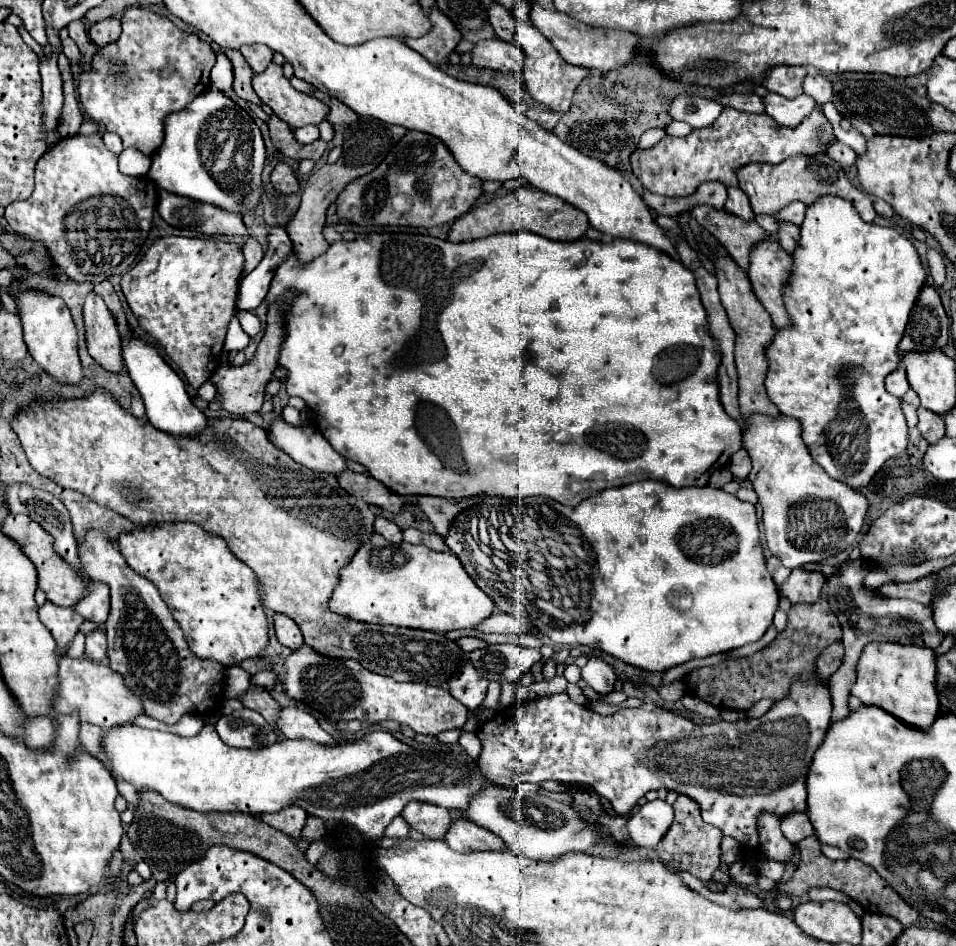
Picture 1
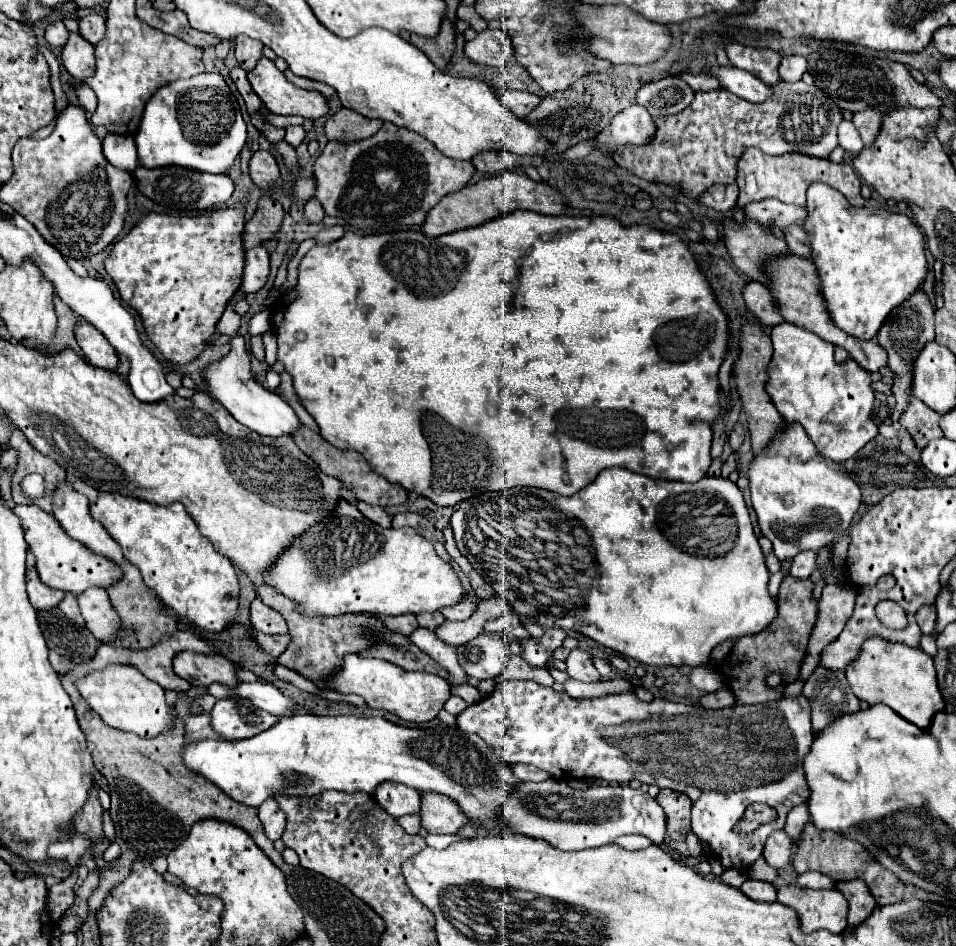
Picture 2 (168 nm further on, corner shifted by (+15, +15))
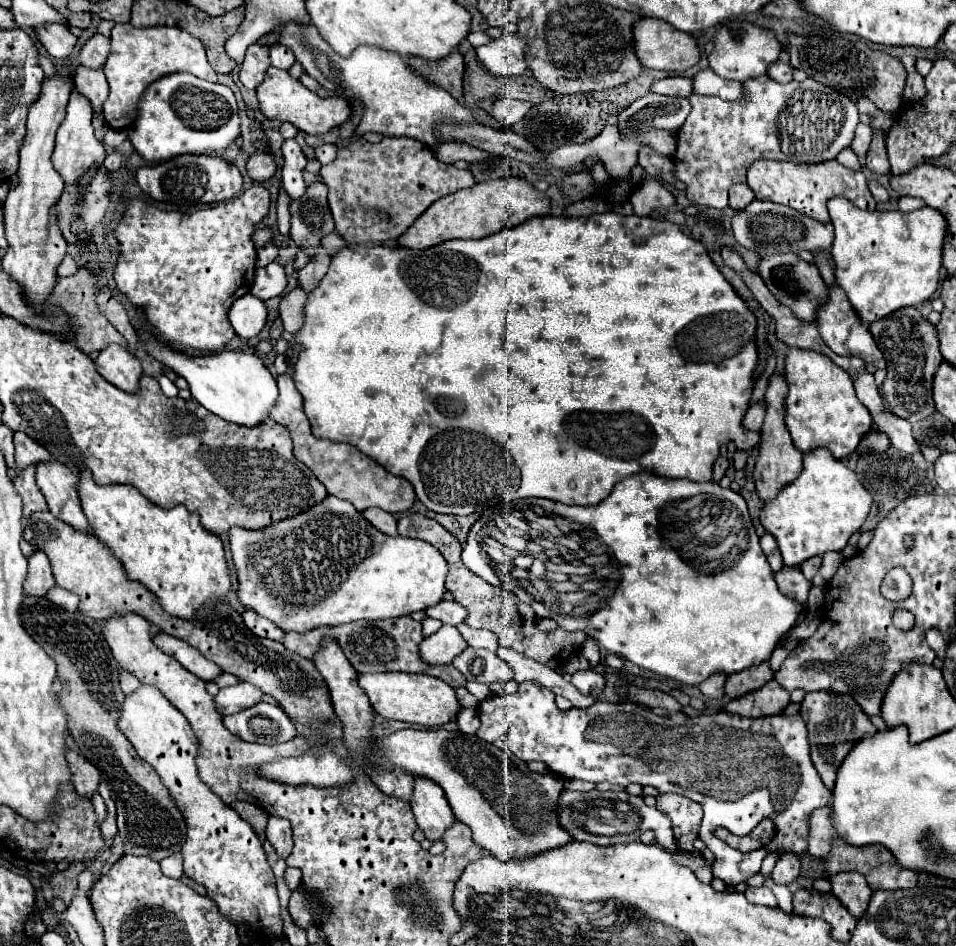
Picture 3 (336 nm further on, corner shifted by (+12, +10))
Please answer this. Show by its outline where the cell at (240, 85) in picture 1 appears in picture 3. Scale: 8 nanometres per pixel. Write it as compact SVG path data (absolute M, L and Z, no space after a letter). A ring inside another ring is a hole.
M314 183L306 189L300 201L290 203L292 229L290 239L302 249L316 249L328 233L334 231L332 213L328 207L328 189L324 183Z

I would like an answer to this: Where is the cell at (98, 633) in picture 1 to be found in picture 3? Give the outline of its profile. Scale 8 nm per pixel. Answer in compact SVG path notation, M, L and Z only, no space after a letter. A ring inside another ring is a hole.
M54 585L52 589L48 589L46 597L48 597L54 605L60 605L62 609L66 609L66 611L70 611L70 613L78 611L78 595L72 593L72 591L68 591L68 589L62 589L62 587Z

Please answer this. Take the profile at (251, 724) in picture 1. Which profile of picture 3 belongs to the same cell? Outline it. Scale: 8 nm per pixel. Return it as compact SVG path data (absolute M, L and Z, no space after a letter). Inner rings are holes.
M258 703L240 713L224 717L224 727L248 743L264 743L276 745L294 739L296 725L288 719L288 715L278 705Z

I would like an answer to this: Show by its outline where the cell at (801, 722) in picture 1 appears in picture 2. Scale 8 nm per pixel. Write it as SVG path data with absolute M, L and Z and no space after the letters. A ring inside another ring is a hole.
M507 680L501 682L493 694L457 714L457 726L461 732L473 732L485 740L505 764L533 764L557 780L597 778L609 784L641 780L645 784L683 792L693 804L693 832L713 848L713 854L725 868L747 870L761 856L767 836L783 828L787 812L809 798L803 774L803 756L815 736L809 712L809 700L803 694L763 704L735 704L721 710L707 710L697 704L687 706L671 700L643 702L633 692L607 694L601 698L571 698L567 692L555 692L533 680ZM755 802L763 802L777 810L777 818L751 834L741 836L733 828L745 808Z

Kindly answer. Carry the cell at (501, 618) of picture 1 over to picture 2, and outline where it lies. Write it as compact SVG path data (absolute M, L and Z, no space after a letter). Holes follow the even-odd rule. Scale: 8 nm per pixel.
M463 600L463 602L459 602L459 604L451 606L451 608L441 610L441 614L443 614L447 620L467 620L467 618L475 612L477 606L479 606L479 600L477 600L477 602L473 602L473 600Z

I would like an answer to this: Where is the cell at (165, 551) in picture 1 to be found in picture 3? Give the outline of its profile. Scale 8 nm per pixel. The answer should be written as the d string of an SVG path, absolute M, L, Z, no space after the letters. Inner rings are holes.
M86 469L80 471L80 481L76 483L76 491L94 537L102 545L108 545L112 555L126 569L128 579L142 583L158 599L158 603L166 613L192 621L194 613L200 609L204 601L218 601L230 589L230 577L228 577L228 565L226 565L222 541L218 535L202 527L200 517L196 513L184 509L182 505L176 505L174 509L162 509L154 505L150 499L146 499L136 487L130 485L96 485Z

